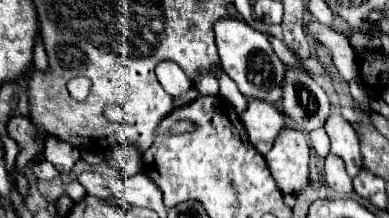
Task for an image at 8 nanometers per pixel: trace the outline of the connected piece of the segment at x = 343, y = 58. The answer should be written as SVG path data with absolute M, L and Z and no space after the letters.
M312 22L307 28L315 40L330 49L333 63L343 80L349 82L358 76L357 61L345 36L319 22Z

